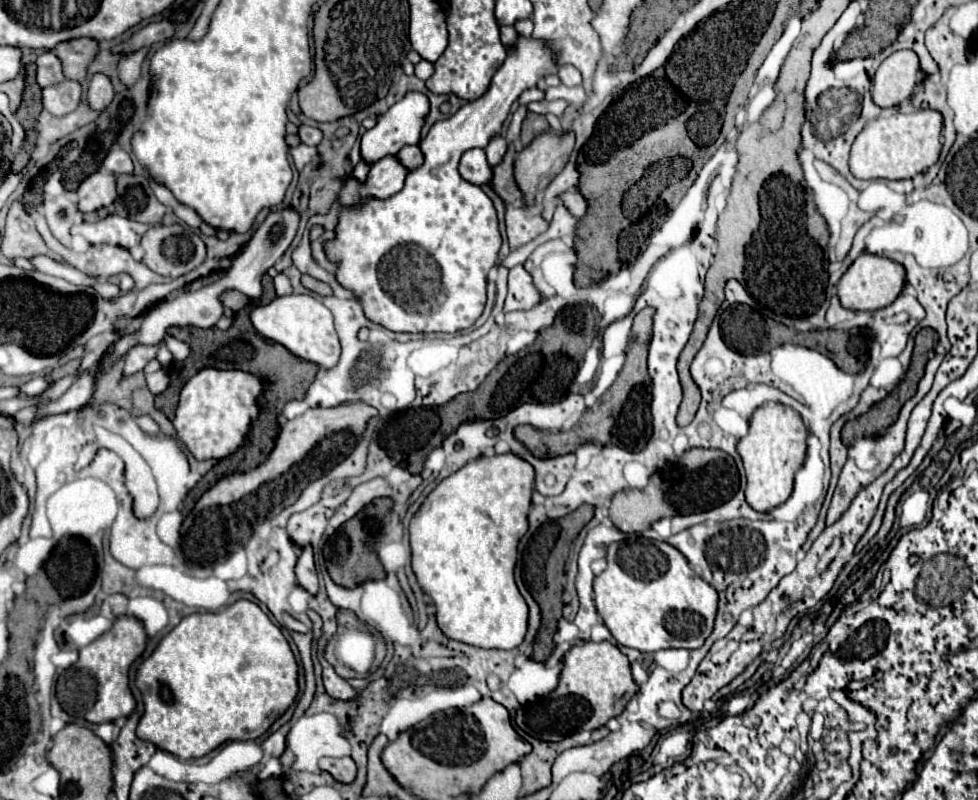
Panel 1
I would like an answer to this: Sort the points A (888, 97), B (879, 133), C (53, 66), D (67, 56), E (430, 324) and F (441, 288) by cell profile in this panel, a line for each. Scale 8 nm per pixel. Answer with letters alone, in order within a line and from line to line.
A
B
C
D
E F

